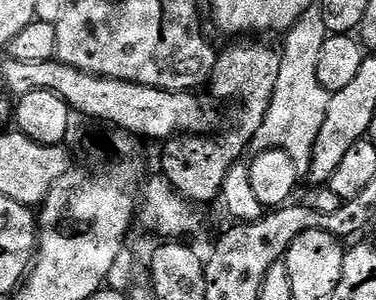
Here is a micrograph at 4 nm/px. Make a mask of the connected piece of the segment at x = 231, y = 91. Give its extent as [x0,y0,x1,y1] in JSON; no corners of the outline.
[161,38,283,206]

